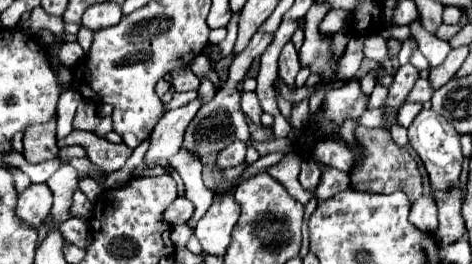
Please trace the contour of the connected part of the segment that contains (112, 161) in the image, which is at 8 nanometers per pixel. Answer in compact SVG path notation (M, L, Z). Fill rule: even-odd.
M71 131L69 137L65 141L59 141L59 145L81 145L89 159L101 167L105 167L107 171L119 171L125 161L131 157L131 149L125 147L125 143L121 145L113 145L107 139L99 139L97 135L89 133L89 131Z

